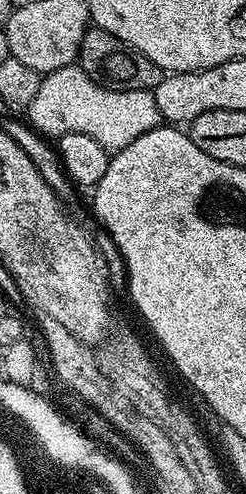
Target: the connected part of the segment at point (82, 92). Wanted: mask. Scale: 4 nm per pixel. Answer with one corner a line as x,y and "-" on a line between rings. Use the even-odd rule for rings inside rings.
80,65
50,71
42,78
39,93
35,93
35,101
31,101
27,109
27,119
42,136
60,137
67,133
87,133
87,137
95,137
95,141
99,141
99,145
103,145
110,153
123,150
131,145
131,141
135,141
135,137
143,137
143,133
155,129
162,122
152,91
117,91
114,87
104,87
87,77

